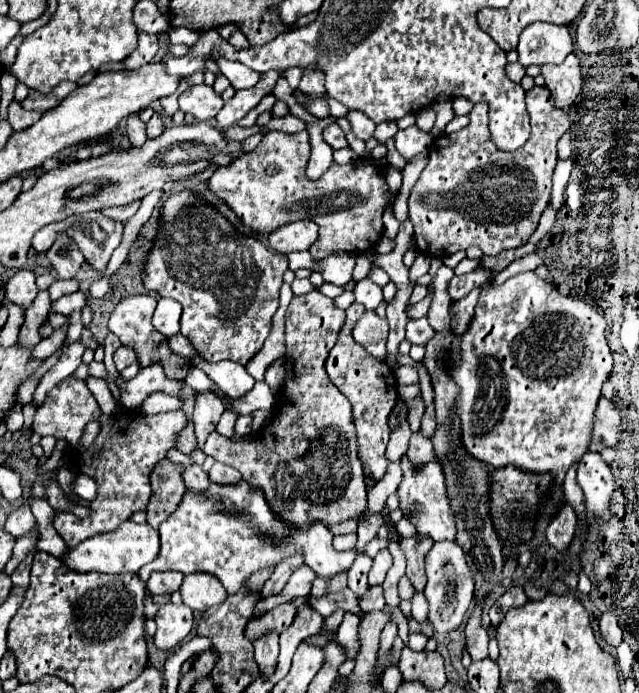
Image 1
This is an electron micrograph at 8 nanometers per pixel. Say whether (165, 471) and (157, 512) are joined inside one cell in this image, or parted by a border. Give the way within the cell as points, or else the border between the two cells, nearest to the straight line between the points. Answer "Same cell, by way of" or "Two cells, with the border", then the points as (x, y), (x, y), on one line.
Same cell, by way of (165, 490)

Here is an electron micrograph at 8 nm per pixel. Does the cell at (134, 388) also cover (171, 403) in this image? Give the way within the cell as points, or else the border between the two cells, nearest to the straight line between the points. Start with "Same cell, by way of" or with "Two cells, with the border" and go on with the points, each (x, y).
Two cells, with the border (138, 410), (138, 408), (141, 406), (141, 403), (151, 393), (154, 393), (155, 391), (165, 391), (165, 393), (169, 393), (169, 395), (177, 396)

